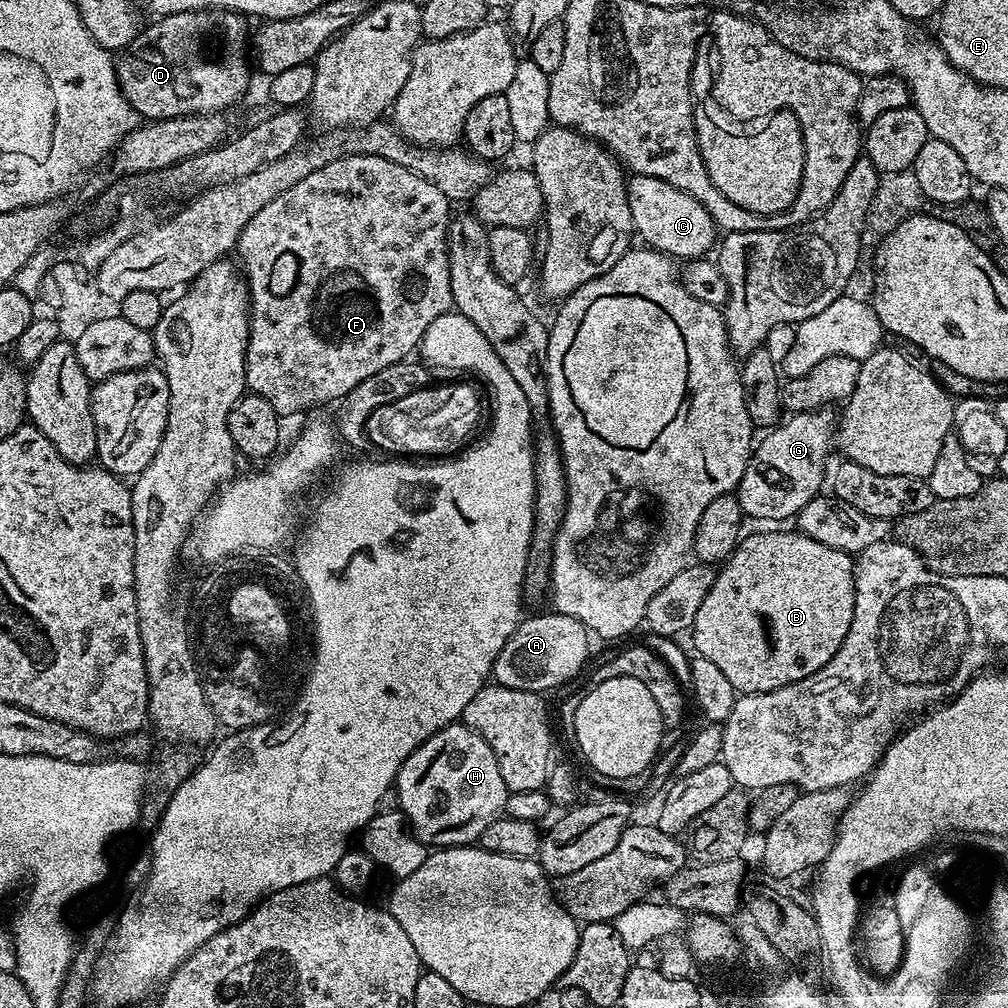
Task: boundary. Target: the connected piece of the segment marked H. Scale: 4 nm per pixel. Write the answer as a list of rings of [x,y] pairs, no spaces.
[[[463,722],[447,724],[411,752],[398,770],[394,787],[412,835],[432,850],[475,845],[482,830],[504,815],[509,794],[494,750]]]

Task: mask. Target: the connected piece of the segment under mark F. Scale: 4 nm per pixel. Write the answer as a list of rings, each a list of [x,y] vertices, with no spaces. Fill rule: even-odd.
[[[344,156],[341,160],[322,166],[322,170],[314,170],[307,178],[302,178],[290,190],[278,194],[242,230],[236,239],[235,255],[240,255],[243,275],[248,285],[250,301],[250,319],[248,322],[248,345],[246,346],[246,378],[248,388],[255,395],[266,398],[270,406],[274,406],[277,416],[287,418],[304,412],[307,408],[316,408],[319,404],[339,402],[358,382],[378,374],[378,370],[386,370],[386,366],[394,366],[400,360],[408,360],[411,352],[415,353],[420,346],[421,338],[426,334],[430,322],[443,312],[453,307],[450,290],[450,262],[448,261],[448,216],[450,201],[434,186],[434,182],[426,182],[424,176],[406,170],[406,166],[398,166],[398,162],[390,162],[377,156]]]

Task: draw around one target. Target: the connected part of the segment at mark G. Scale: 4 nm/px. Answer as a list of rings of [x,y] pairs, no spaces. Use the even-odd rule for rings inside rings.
[[[828,406],[819,410],[797,411],[797,416],[790,417],[788,421],[785,419],[779,426],[765,431],[768,433],[761,440],[759,437],[734,493],[745,517],[791,521],[802,510],[802,506],[806,506],[806,502],[821,495],[820,483],[826,480],[824,459],[828,451],[834,448],[832,412],[833,409]]]

